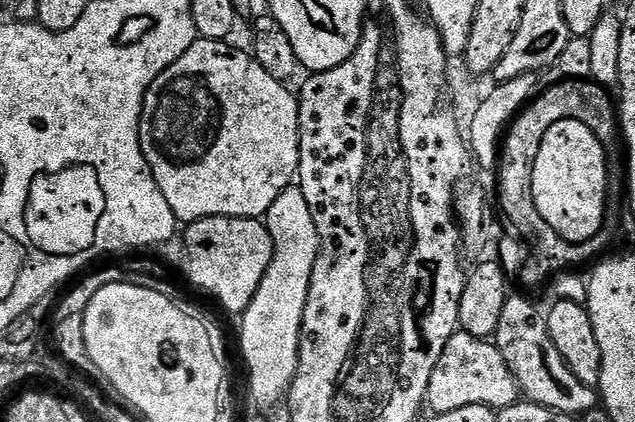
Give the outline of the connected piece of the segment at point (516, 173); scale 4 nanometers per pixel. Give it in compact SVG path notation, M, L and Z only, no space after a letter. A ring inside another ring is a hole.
M569 80L558 82L557 86L552 86L541 94L539 91L512 119L498 151L498 184L524 184L522 180L532 180L532 161L542 144L542 136L546 136L548 129L563 118L582 119L586 128L590 128L590 132L598 136L606 160L610 164L616 162L614 148L616 142L618 146L618 110L614 105L613 95L593 80L581 81L579 84Z

